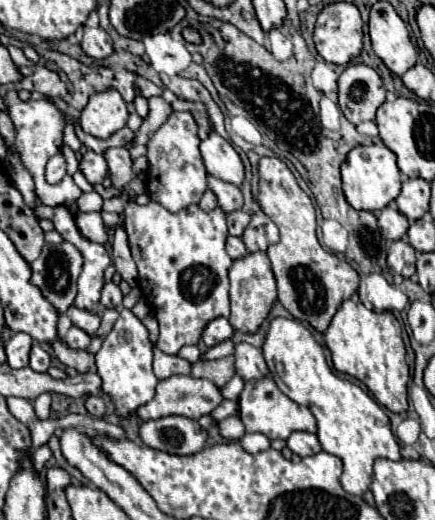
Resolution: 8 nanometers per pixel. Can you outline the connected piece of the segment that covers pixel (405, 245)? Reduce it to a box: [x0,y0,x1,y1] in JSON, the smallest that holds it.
[387,240,415,278]

